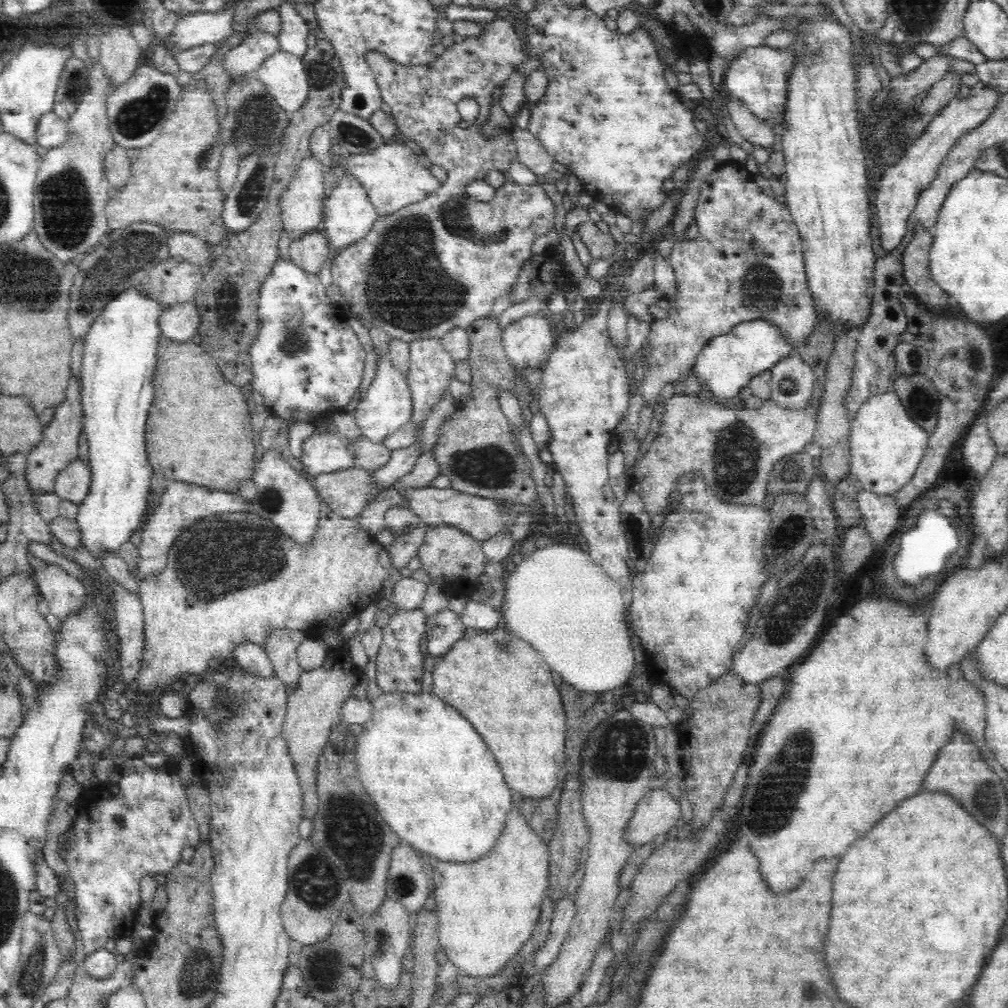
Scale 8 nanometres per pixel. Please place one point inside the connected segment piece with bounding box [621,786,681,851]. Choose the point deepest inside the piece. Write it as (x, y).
(657, 813)

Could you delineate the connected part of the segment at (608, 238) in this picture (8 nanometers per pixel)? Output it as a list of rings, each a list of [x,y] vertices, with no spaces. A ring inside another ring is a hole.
[[[591,220],[580,223],[576,230],[582,244],[588,248],[592,260],[608,260],[608,258],[612,258],[612,254],[616,250],[616,241],[614,241],[610,233],[602,232],[596,226],[596,223]]]

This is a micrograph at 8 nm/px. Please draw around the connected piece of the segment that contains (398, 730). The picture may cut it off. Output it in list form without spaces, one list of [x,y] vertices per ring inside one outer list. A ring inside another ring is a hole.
[[[382,690],[371,698],[374,707],[372,718],[363,726],[362,731],[357,737],[355,763],[364,788],[373,798],[375,808],[380,812],[386,823],[398,834],[398,837],[404,842],[420,849],[420,851],[433,855],[439,860],[452,862],[466,862],[476,860],[496,844],[497,839],[503,832],[506,814],[511,808],[510,788],[504,782],[502,770],[494,758],[494,754],[488,750],[484,738],[478,734],[478,730],[472,726],[470,720],[466,720],[457,708],[454,708],[443,698],[436,696],[432,692],[408,692],[402,690]]]

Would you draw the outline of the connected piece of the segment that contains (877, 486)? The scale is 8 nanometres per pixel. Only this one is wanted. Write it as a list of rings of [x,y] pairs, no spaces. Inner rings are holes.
[[[891,385],[882,392],[872,392],[851,420],[851,470],[858,476],[864,490],[878,494],[895,492],[916,471],[926,450],[927,438],[928,432],[912,420],[902,398]]]

